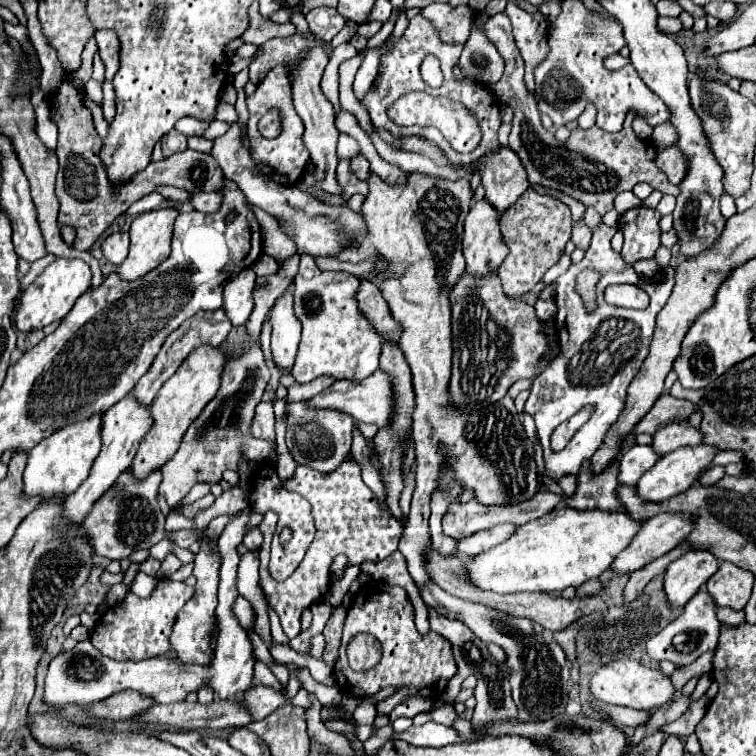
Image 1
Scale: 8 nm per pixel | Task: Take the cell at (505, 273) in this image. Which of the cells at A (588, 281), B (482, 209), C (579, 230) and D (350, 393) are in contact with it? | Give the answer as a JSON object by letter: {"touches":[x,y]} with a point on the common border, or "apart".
{"A":"apart","B":{"touches":[503,243]},"C":{"touches":[571,230]},"D":"apart"}

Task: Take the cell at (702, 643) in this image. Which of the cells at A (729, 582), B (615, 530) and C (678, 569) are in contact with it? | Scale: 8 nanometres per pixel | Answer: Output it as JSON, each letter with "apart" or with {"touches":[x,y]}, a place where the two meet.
{"A":{"touches":[711,596]},"B":"apart","C":{"touches":[694,595]}}

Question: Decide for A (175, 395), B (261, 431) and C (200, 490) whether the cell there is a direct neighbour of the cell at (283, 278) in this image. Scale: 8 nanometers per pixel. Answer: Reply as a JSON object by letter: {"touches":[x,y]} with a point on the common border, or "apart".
{"A":{"touches":[199,414]},"B":{"touches":[251,424]},"C":{"touches":[192,487]}}

